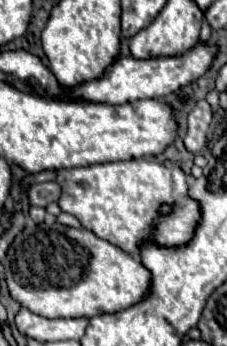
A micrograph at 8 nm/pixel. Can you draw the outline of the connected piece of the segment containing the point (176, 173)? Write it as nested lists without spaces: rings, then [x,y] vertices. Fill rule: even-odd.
[[[131,159],[77,169],[59,169],[57,183],[63,187],[63,195],[59,199],[61,211],[75,215],[85,229],[133,257],[139,257],[139,243],[143,241],[159,247],[187,245],[201,219],[199,203],[189,197],[187,173],[179,167],[167,169],[159,161]],[[165,203],[171,211],[161,215],[159,207]]]

